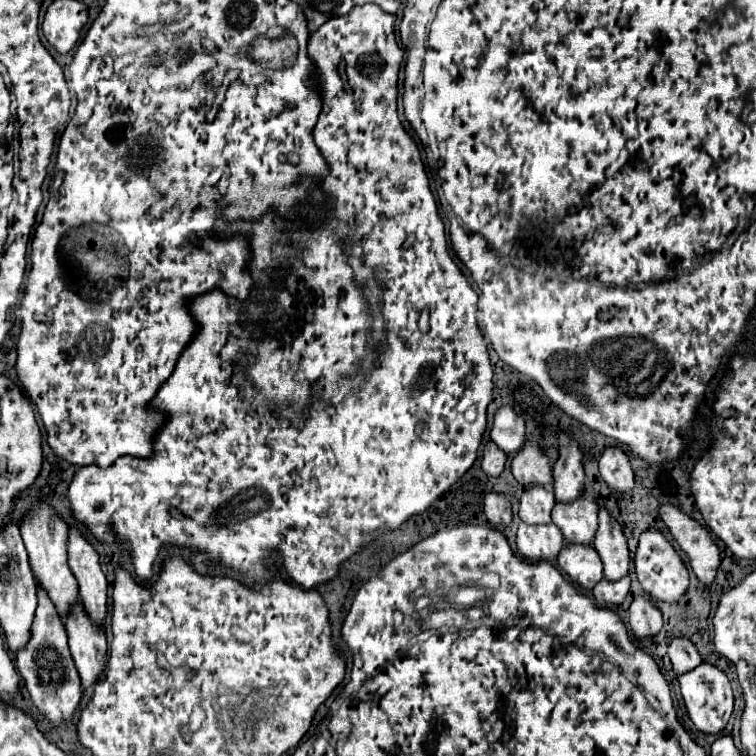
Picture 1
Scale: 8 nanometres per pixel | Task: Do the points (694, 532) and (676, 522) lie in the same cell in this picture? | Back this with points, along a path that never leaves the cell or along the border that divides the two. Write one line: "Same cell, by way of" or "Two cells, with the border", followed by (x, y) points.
Same cell, by way of (687, 525)

